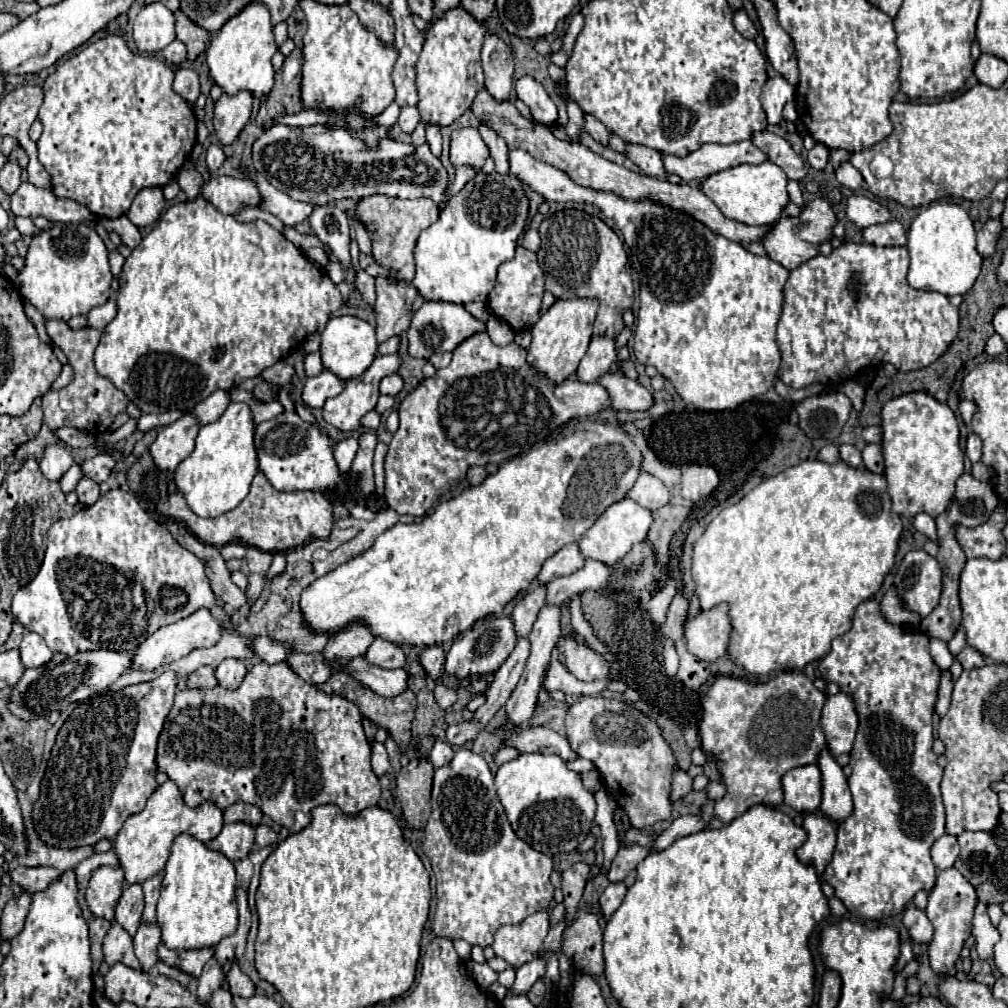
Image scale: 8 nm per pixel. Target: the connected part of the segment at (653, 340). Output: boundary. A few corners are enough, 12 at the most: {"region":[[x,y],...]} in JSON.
{"region":[[574,183],[616,221],[640,277],[634,355],[684,403],[766,393],[788,269],[692,215]]}

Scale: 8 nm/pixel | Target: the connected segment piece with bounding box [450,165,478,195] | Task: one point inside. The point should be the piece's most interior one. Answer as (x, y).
(464, 173)

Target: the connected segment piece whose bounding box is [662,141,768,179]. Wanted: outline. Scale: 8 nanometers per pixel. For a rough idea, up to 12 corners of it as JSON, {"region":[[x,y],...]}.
{"region":[[752,141],[702,145],[686,157],[664,155],[666,173],[704,179],[768,157]]}

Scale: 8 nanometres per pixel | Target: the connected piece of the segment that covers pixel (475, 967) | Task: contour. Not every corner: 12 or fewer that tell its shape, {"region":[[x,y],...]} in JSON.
{"region":[[472,963],[472,977],[480,987],[498,981],[488,963]]}

